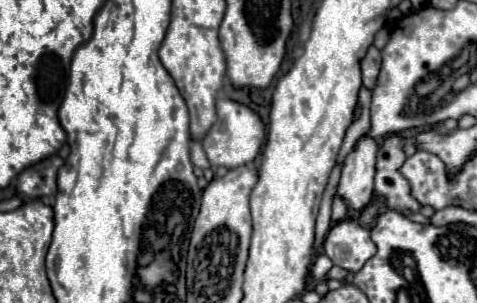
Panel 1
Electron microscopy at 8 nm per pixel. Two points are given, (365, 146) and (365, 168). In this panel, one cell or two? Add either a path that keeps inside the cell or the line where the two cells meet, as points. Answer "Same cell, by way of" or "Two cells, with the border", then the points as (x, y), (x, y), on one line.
Same cell, by way of (360, 163)

